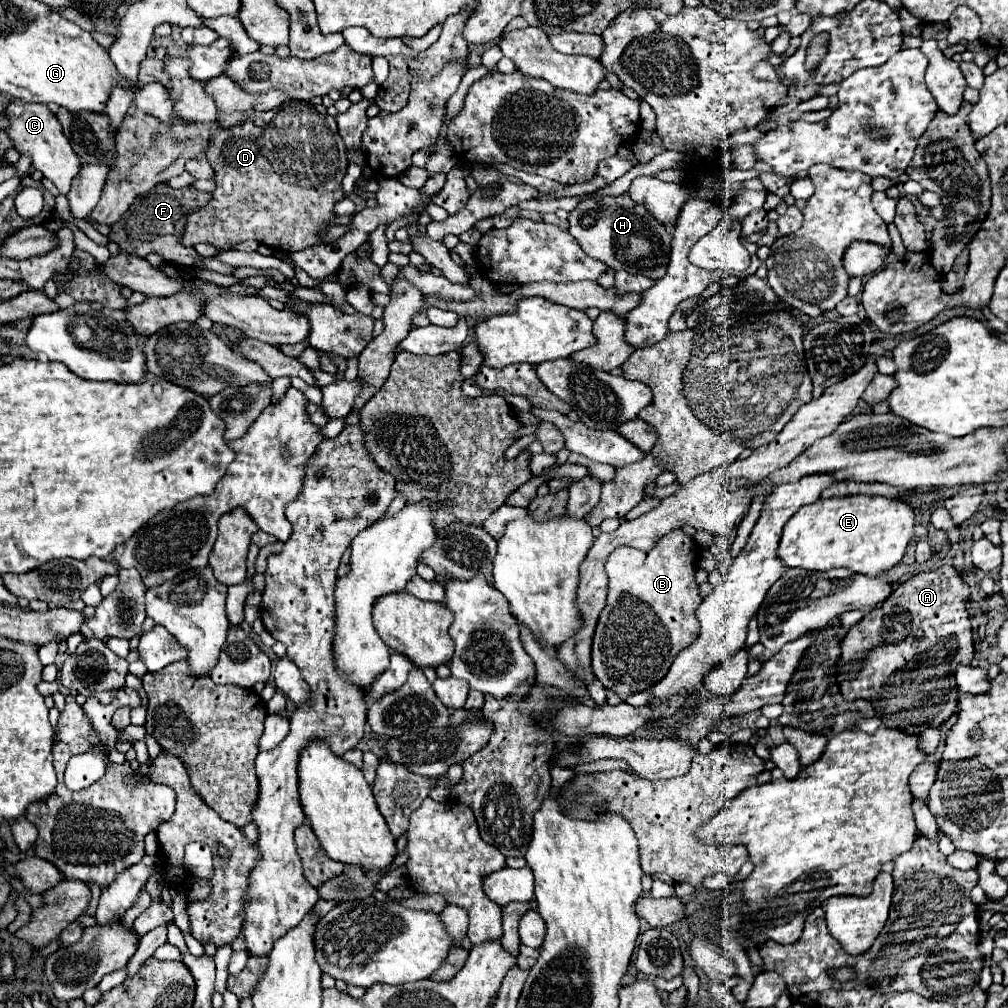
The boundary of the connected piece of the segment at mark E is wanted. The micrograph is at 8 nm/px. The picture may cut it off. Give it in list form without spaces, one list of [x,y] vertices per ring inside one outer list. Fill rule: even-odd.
[[[843,496],[843,498],[819,498],[815,504],[803,506],[793,518],[785,524],[781,544],[777,556],[789,568],[803,568],[803,570],[831,570],[831,568],[849,568],[853,572],[865,576],[877,576],[889,572],[897,562],[901,562],[909,540],[913,538],[913,524],[915,524],[915,510],[909,502],[899,498],[885,498],[885,496]]]

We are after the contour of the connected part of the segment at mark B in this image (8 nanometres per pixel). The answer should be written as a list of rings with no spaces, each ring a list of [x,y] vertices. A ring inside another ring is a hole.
[[[681,528],[671,530],[663,536],[657,546],[649,552],[641,552],[631,546],[619,546],[613,550],[605,562],[605,572],[609,580],[607,604],[599,614],[595,638],[593,638],[593,672],[597,680],[603,682],[605,688],[611,688],[621,698],[653,688],[673,664],[675,656],[697,640],[699,622],[695,618],[695,610],[701,604],[699,586],[693,578],[697,570],[697,546],[691,536],[687,536]]]

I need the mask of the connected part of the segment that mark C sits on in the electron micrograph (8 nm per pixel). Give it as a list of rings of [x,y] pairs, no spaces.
[[[11,100],[5,108],[5,118],[9,122],[5,132],[9,134],[15,150],[21,156],[31,158],[33,168],[41,170],[43,176],[49,178],[59,188],[61,194],[67,194],[71,180],[79,172],[81,162],[79,162],[79,156],[73,152],[69,140],[63,136],[57,116],[47,108],[47,104],[27,104],[21,100]]]

